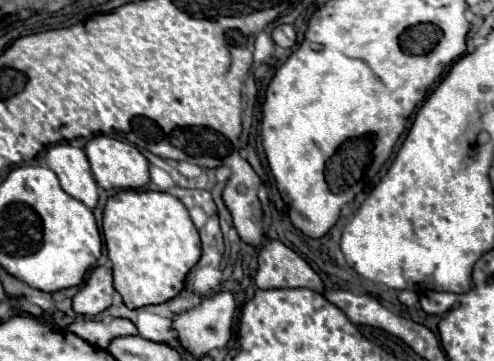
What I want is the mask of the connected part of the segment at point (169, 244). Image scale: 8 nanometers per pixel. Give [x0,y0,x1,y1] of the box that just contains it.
[102,190,200,308]

